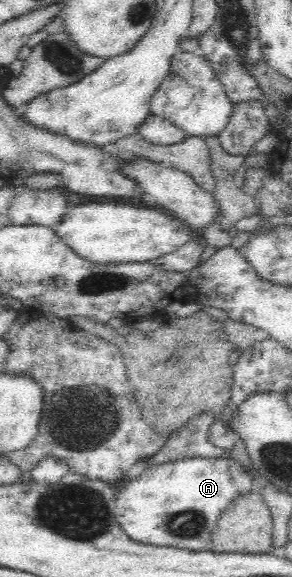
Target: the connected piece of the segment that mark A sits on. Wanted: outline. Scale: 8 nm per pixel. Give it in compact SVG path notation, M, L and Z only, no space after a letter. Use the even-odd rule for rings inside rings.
M192 457L147 467L135 480L120 486L116 490L114 514L132 541L148 546L208 551L210 535L220 513L239 496L252 492L252 487L253 479L234 459ZM166 511L172 511L172 515L166 515Z

